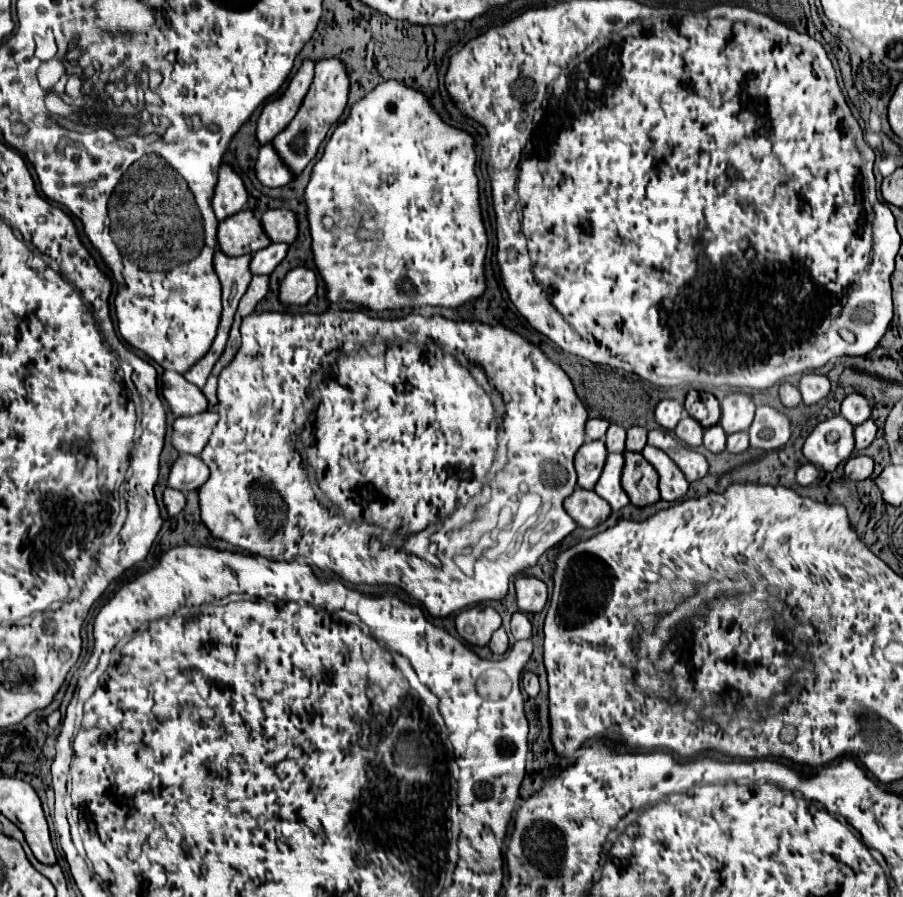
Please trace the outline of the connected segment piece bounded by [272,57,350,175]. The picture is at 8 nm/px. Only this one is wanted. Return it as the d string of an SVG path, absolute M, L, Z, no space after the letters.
M338 57L318 59L314 81L312 81L296 117L272 141L274 149L284 159L284 163L294 171L294 175L302 173L304 167L316 157L322 141L326 139L328 129L342 117L342 113L348 105L348 91L350 91L350 77L348 77L344 61L338 59Z

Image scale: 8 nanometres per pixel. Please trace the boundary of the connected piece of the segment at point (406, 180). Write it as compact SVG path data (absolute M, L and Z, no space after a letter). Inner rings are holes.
M386 81L380 83L372 93L368 93L364 99L360 99L352 111L350 117L336 127L332 137L328 139L324 153L320 161L314 165L310 183L306 187L304 199L308 203L308 221L312 231L312 251L316 259L316 267L320 275L326 281L326 297L328 301L346 301L356 307L366 307L372 311L384 311L384 309L404 309L404 307L420 307L420 305L442 305L442 307L460 307L466 301L474 301L480 297L486 289L484 279L484 257L486 257L486 231L480 215L480 201L478 201L478 179L474 173L476 165L476 153L474 153L474 139L450 125L446 125L428 99L404 83L398 81Z

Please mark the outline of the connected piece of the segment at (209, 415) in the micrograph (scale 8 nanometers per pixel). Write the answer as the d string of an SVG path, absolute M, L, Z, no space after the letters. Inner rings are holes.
M212 411L176 417L172 425L174 449L178 449L178 453L198 455L208 443L208 437L212 435L212 429L216 427L216 423L218 423L218 413L212 413Z

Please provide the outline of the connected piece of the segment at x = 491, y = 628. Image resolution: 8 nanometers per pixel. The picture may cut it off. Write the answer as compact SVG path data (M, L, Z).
M486 605L470 607L456 617L456 631L458 635L468 641L470 645L484 647L488 645L492 633L502 625L500 615Z

